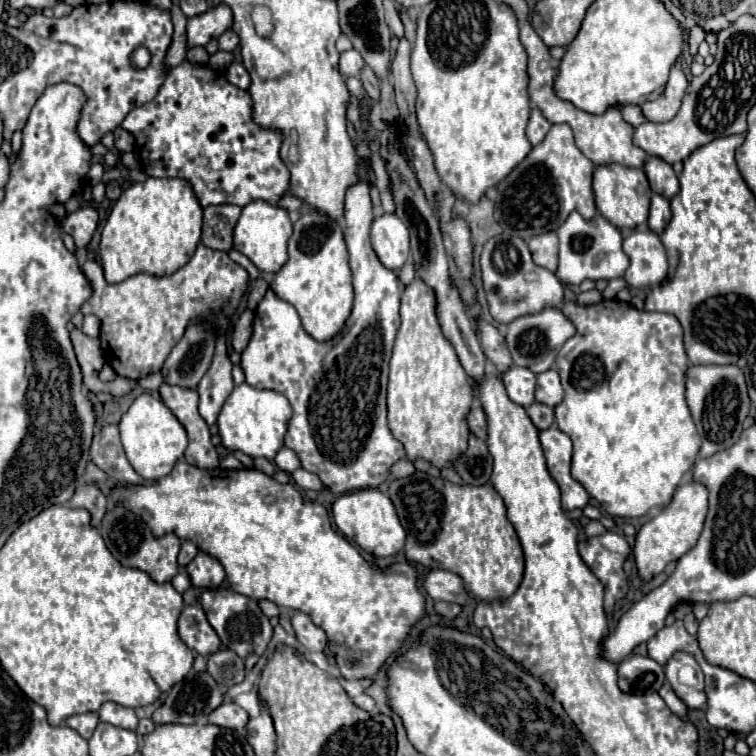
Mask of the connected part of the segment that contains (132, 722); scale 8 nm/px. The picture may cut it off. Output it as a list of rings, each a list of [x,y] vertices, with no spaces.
[[[106,702],[98,714],[100,714],[102,722],[114,724],[114,726],[120,726],[126,730],[136,730],[136,726],[138,726],[138,718],[136,718],[134,710],[124,708],[120,704],[114,704],[114,702]]]

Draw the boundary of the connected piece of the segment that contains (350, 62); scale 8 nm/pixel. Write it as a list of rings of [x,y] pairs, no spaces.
[[[348,50],[348,52],[342,52],[342,54],[340,54],[338,70],[340,70],[344,76],[358,76],[360,70],[362,70],[362,66],[364,66],[364,60],[362,60],[360,52]]]

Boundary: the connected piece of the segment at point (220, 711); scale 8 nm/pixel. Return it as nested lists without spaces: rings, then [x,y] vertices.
[[[226,700],[220,708],[216,708],[216,712],[212,712],[212,716],[208,716],[208,722],[216,726],[224,726],[224,728],[242,730],[248,722],[248,714],[238,704]]]

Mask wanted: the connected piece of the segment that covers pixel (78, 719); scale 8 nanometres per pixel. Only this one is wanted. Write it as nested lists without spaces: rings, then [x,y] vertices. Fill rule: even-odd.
[[[86,712],[86,714],[76,714],[76,716],[70,716],[70,718],[66,720],[66,724],[68,724],[70,728],[78,730],[78,732],[80,732],[80,736],[88,740],[88,738],[92,736],[94,728],[98,726],[98,714],[96,714],[96,712]]]

